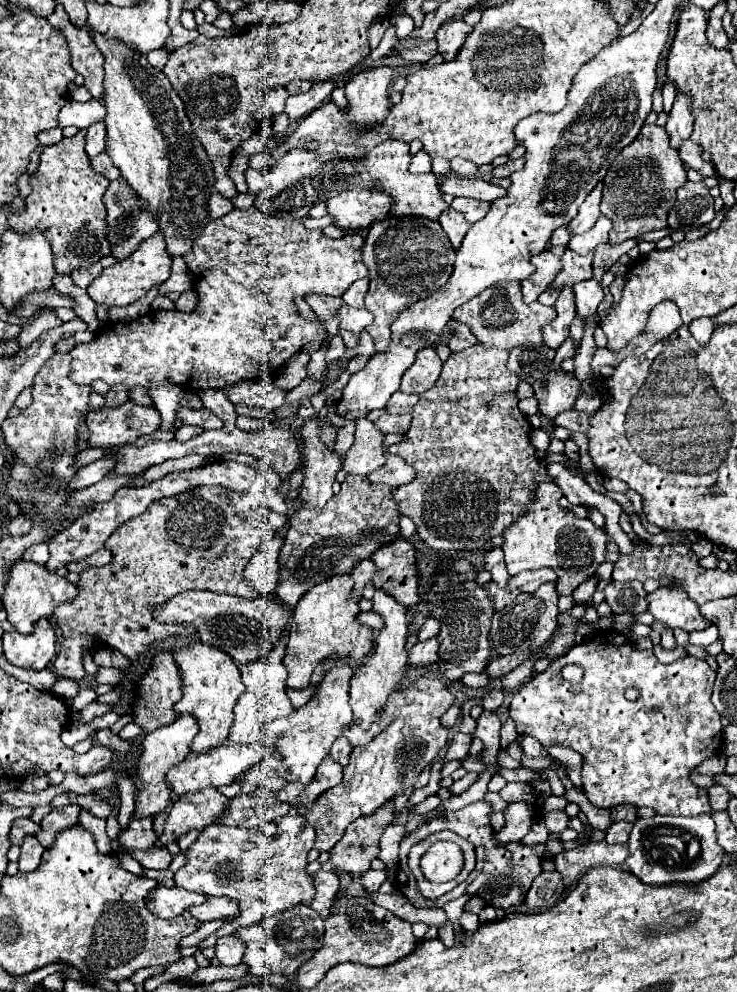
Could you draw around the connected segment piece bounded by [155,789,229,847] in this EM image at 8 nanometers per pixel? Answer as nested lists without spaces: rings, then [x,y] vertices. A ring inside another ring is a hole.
[[[217,789],[183,795],[177,803],[171,805],[171,811],[165,821],[165,831],[155,845],[165,847],[169,843],[177,843],[179,837],[189,833],[191,829],[203,831],[207,825],[219,823],[227,807],[229,799],[223,797]]]

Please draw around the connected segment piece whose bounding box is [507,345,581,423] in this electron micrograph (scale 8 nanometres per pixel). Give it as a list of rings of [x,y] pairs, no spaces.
[[[521,345],[521,347],[515,347],[511,349],[509,353],[509,361],[507,361],[507,369],[517,373],[523,381],[531,383],[533,389],[535,389],[535,395],[539,399],[539,413],[543,417],[547,417],[549,423],[553,423],[553,419],[563,413],[563,411],[571,411],[573,405],[575,405],[575,399],[579,397],[581,393],[581,381],[577,381],[573,377],[573,373],[563,373],[563,371],[557,371],[553,367],[553,361],[549,361],[545,357],[545,353],[533,345]]]

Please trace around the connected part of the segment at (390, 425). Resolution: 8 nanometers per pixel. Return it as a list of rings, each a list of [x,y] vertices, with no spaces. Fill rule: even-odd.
[[[385,413],[385,415],[381,415],[381,419],[377,419],[375,421],[375,425],[381,429],[381,431],[387,431],[387,433],[405,433],[405,431],[409,431],[409,427],[411,427],[411,413],[407,413],[407,415],[391,415],[391,413]]]

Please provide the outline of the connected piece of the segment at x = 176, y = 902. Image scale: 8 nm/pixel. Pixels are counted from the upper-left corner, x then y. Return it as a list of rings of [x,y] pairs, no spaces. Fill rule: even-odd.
[[[157,887],[147,903],[149,911],[161,919],[171,919],[181,915],[187,907],[191,905],[199,905],[201,901],[205,901],[207,895],[201,893],[193,893],[181,887]]]

